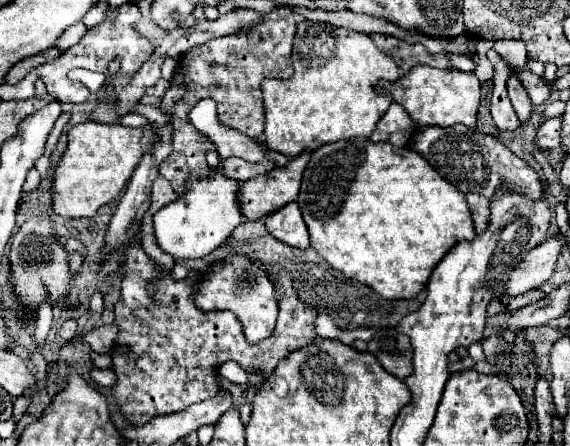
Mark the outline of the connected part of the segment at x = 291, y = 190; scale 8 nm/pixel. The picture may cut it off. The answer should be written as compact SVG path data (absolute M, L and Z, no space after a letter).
M303 152L295 158L291 158L287 162L287 166L275 166L271 172L243 182L243 216L245 216L245 220L257 220L261 216L267 216L269 212L279 210L283 204L297 200L301 174L309 162L309 156L311 156L311 152Z

